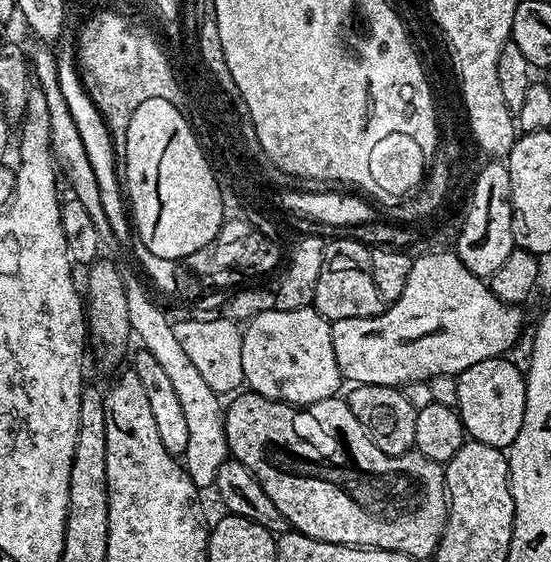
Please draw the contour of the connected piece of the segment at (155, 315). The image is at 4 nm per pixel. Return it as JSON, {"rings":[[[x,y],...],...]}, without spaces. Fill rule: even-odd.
{"rings":[[[41,41],[35,42],[29,48],[30,65],[36,86],[44,93],[47,100],[48,117],[51,118],[49,125],[50,151],[54,158],[55,166],[64,171],[70,184],[72,184],[71,194],[83,202],[84,209],[91,214],[92,225],[95,226],[97,236],[100,239],[101,252],[107,260],[113,263],[114,268],[120,273],[121,280],[124,281],[125,297],[127,298],[128,321],[130,330],[141,336],[144,345],[143,350],[152,353],[164,368],[171,379],[171,384],[175,386],[176,397],[179,398],[180,405],[183,406],[184,417],[188,426],[188,449],[182,456],[183,467],[186,468],[193,483],[200,488],[214,485],[216,473],[219,472],[220,465],[226,458],[229,458],[229,447],[227,445],[226,430],[223,427],[224,411],[219,394],[210,389],[200,371],[196,369],[185,354],[180,343],[176,340],[173,333],[171,320],[168,321],[163,311],[150,299],[142,283],[143,280],[136,277],[137,270],[133,262],[128,258],[128,249],[125,244],[119,242],[113,233],[108,219],[104,215],[103,202],[100,201],[100,189],[96,182],[96,175],[92,170],[91,162],[84,150],[84,143],[80,138],[79,129],[72,120],[72,113],[69,112],[68,101],[64,98],[64,93],[60,88],[60,73],[58,72],[58,56],[55,48],[51,44]]]}

